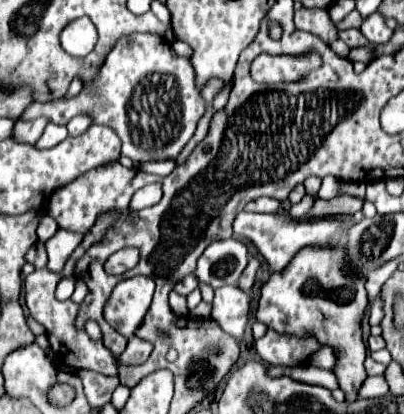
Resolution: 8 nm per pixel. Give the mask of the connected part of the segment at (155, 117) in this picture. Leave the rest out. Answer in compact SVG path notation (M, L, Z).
M139 33L115 43L99 75L79 95L33 103L23 119L45 117L51 123L67 125L79 113L89 113L93 123L113 127L123 141L123 155L135 163L145 163L177 157L193 137L197 121L205 113L205 103L201 93L195 91L189 59L175 55L165 37Z

